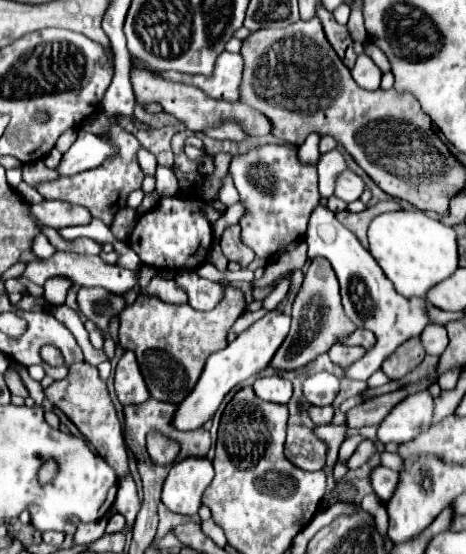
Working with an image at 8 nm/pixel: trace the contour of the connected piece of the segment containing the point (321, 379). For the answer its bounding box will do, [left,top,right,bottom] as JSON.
[302,371,340,406]

